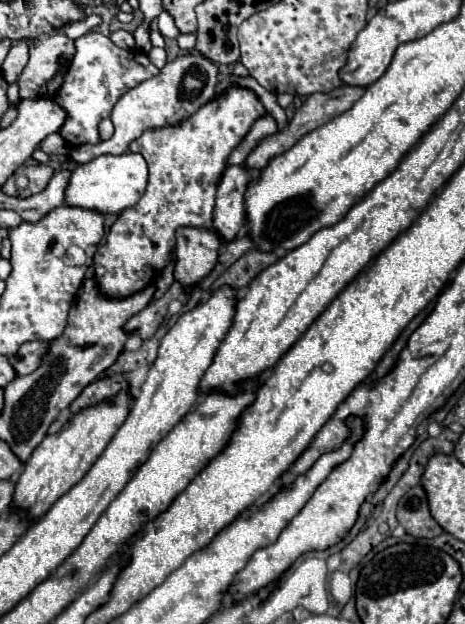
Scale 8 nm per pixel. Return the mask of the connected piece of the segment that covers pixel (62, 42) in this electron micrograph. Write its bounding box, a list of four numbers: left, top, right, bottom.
[19,32,75,98]

